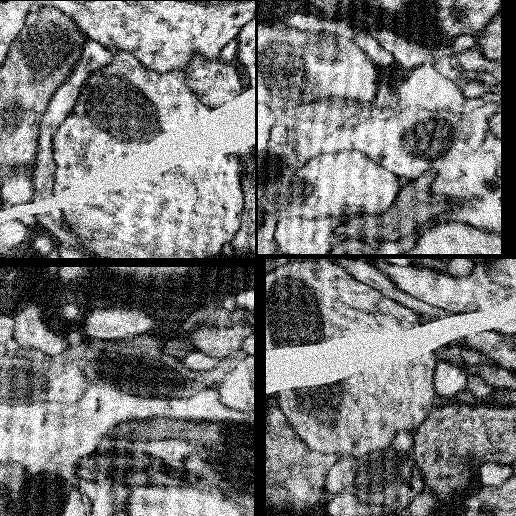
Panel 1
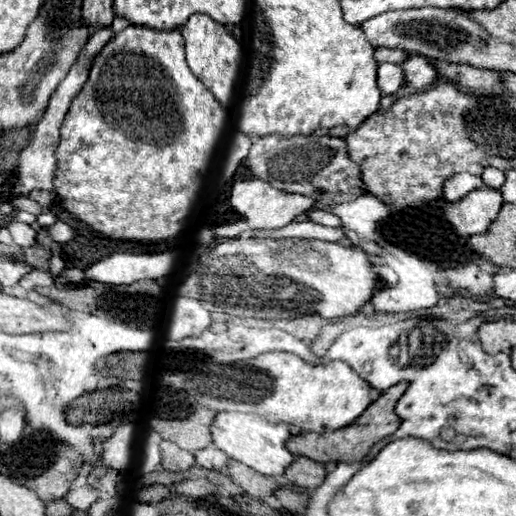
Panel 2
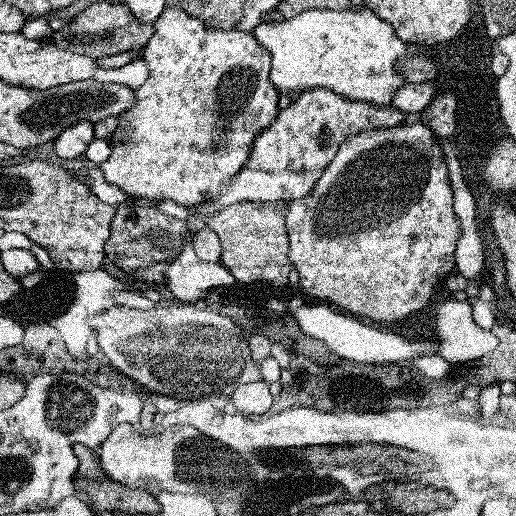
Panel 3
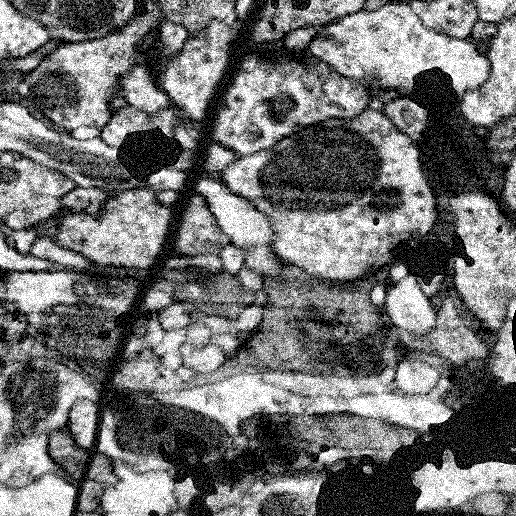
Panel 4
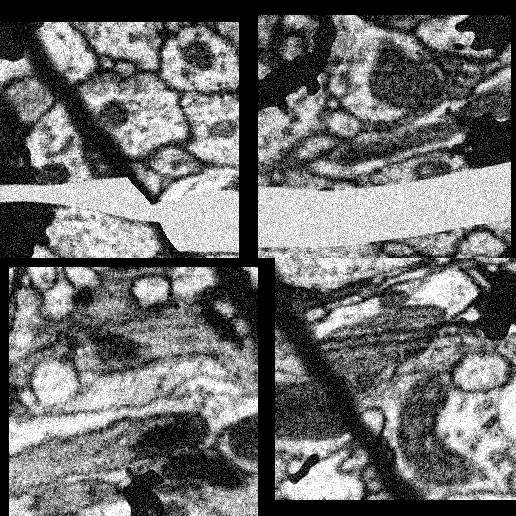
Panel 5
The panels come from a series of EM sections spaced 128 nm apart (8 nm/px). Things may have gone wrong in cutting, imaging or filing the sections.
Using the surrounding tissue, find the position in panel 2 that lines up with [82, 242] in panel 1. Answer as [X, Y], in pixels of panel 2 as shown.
[77, 207]

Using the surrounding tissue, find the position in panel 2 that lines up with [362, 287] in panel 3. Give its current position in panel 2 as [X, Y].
[147, 220]

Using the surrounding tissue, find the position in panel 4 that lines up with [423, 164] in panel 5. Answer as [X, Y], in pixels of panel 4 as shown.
[30, 170]

